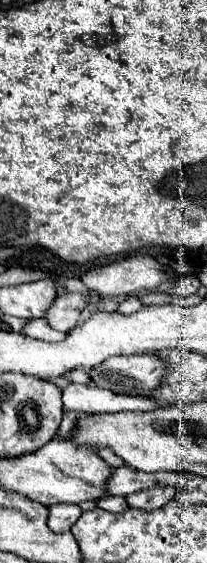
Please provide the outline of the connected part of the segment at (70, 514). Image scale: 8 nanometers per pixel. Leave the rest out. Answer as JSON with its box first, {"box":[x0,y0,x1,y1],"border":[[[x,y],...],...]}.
{"box":[47,504,81,532],"border":[[[55,504],[49,506],[47,524],[53,532],[69,532],[79,516],[81,516],[81,508],[77,504]]]}

